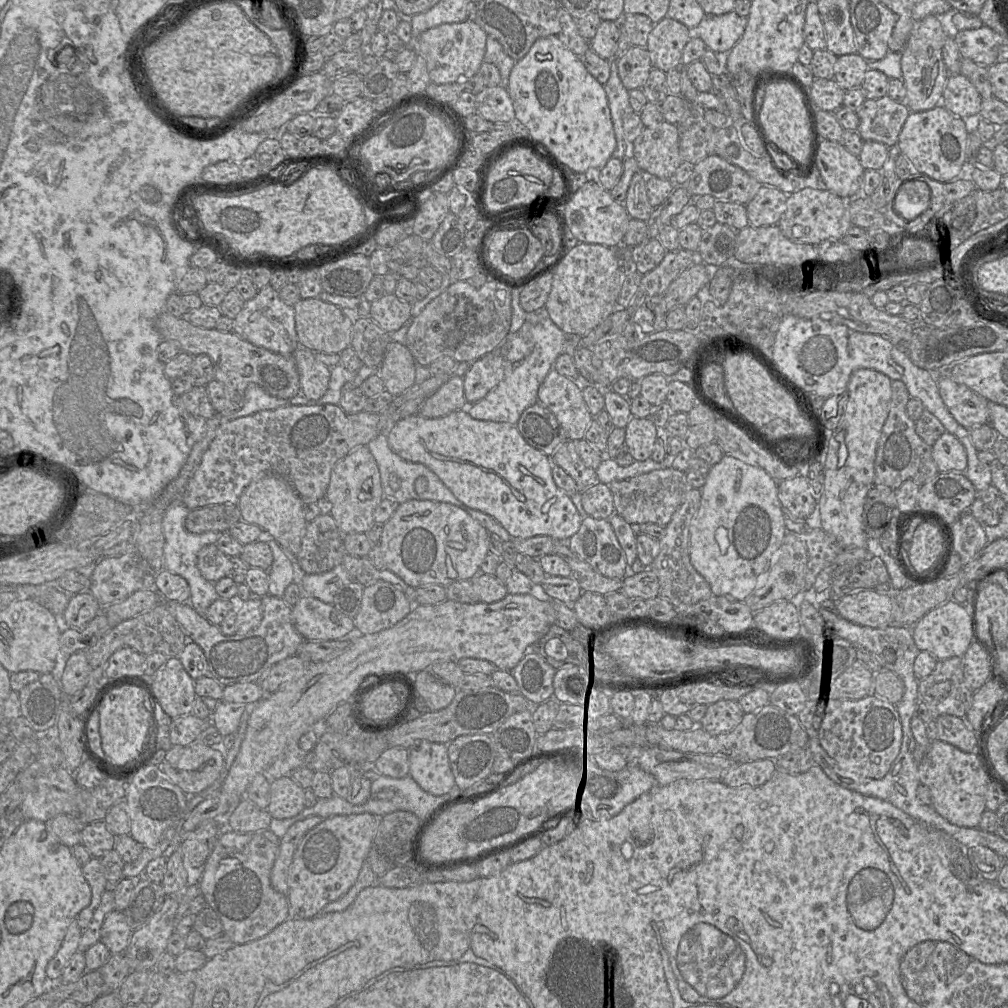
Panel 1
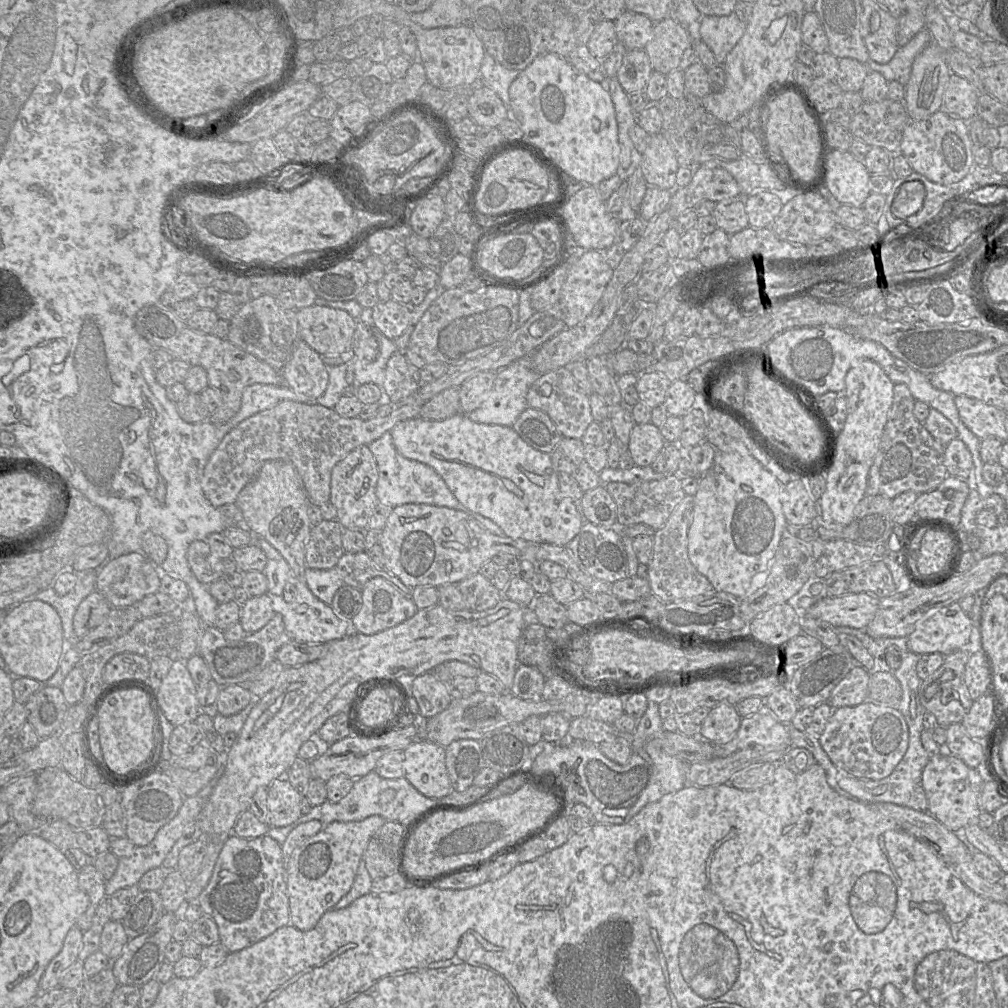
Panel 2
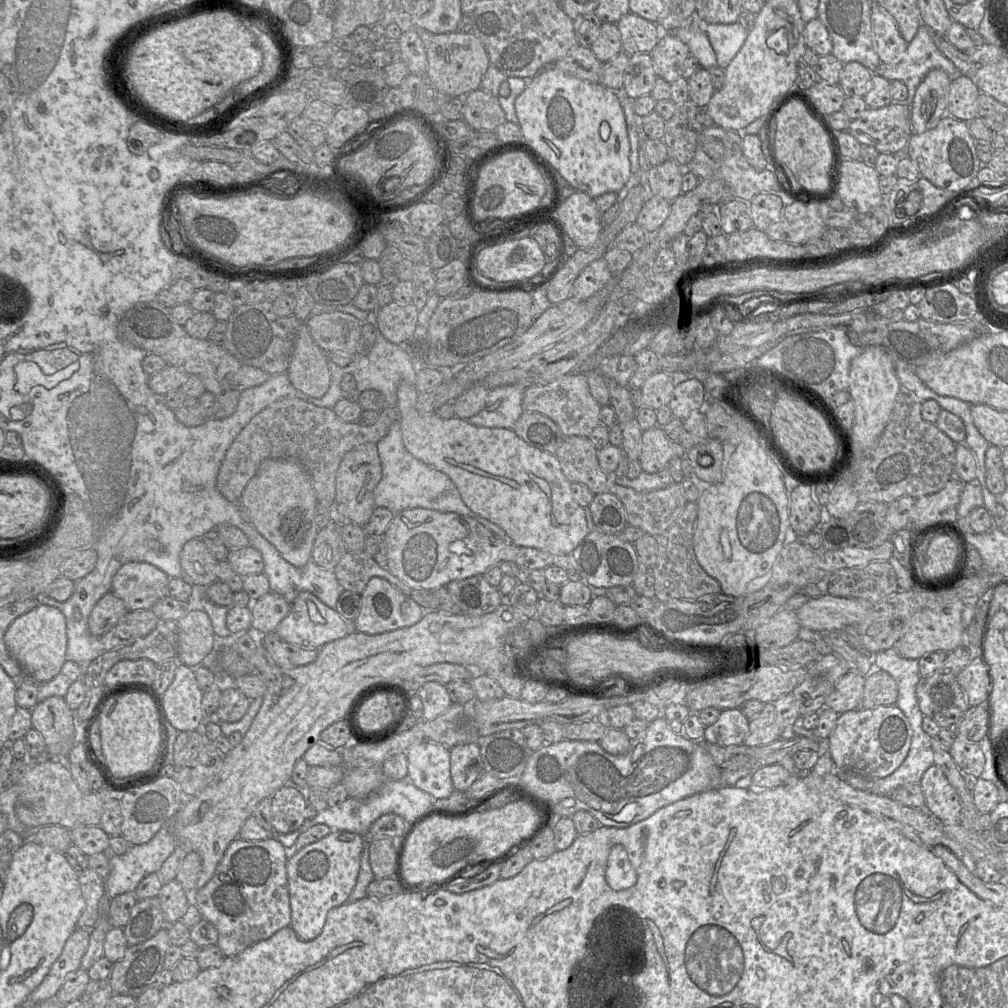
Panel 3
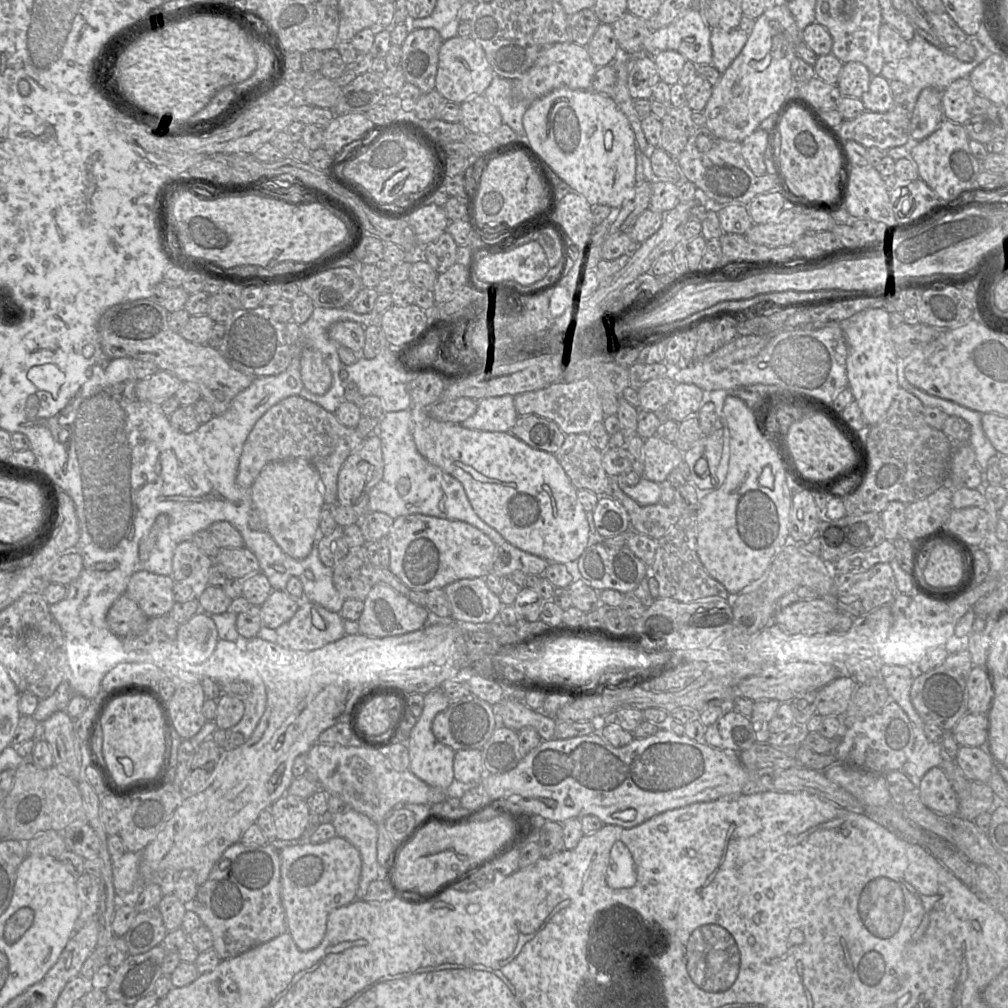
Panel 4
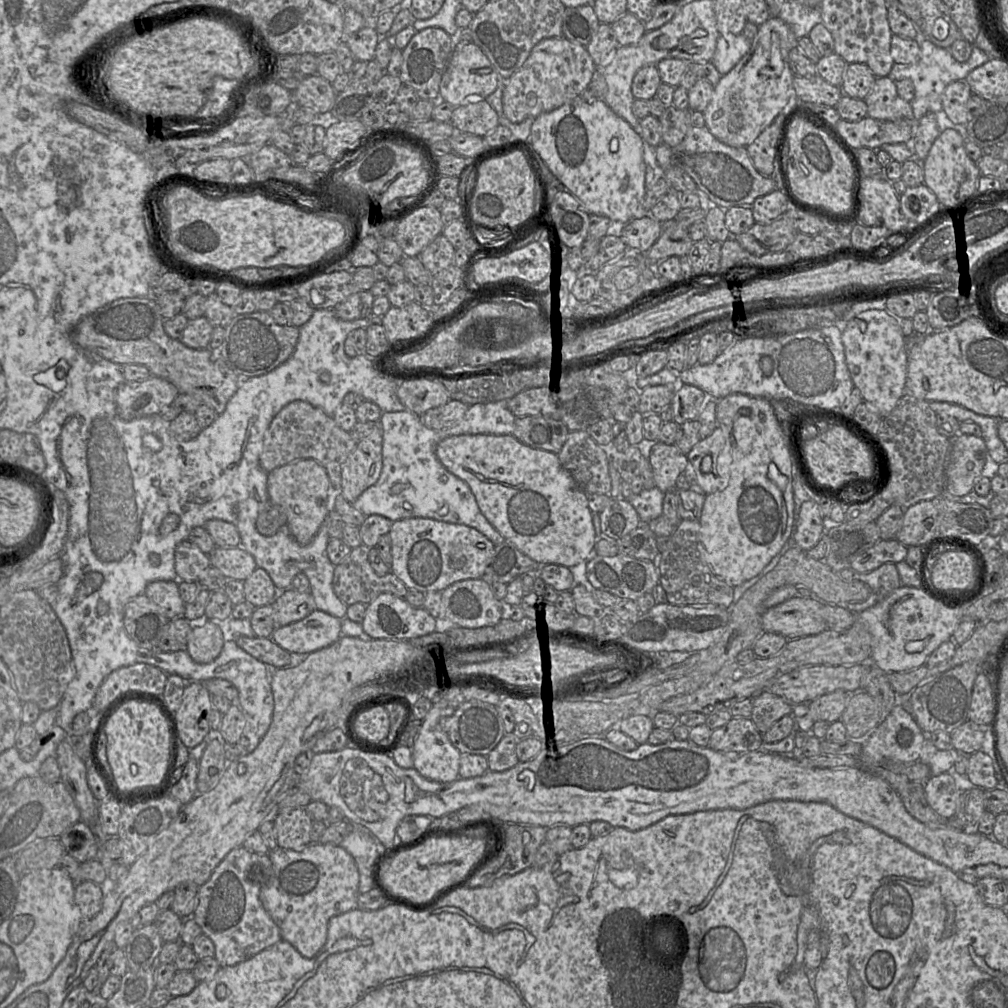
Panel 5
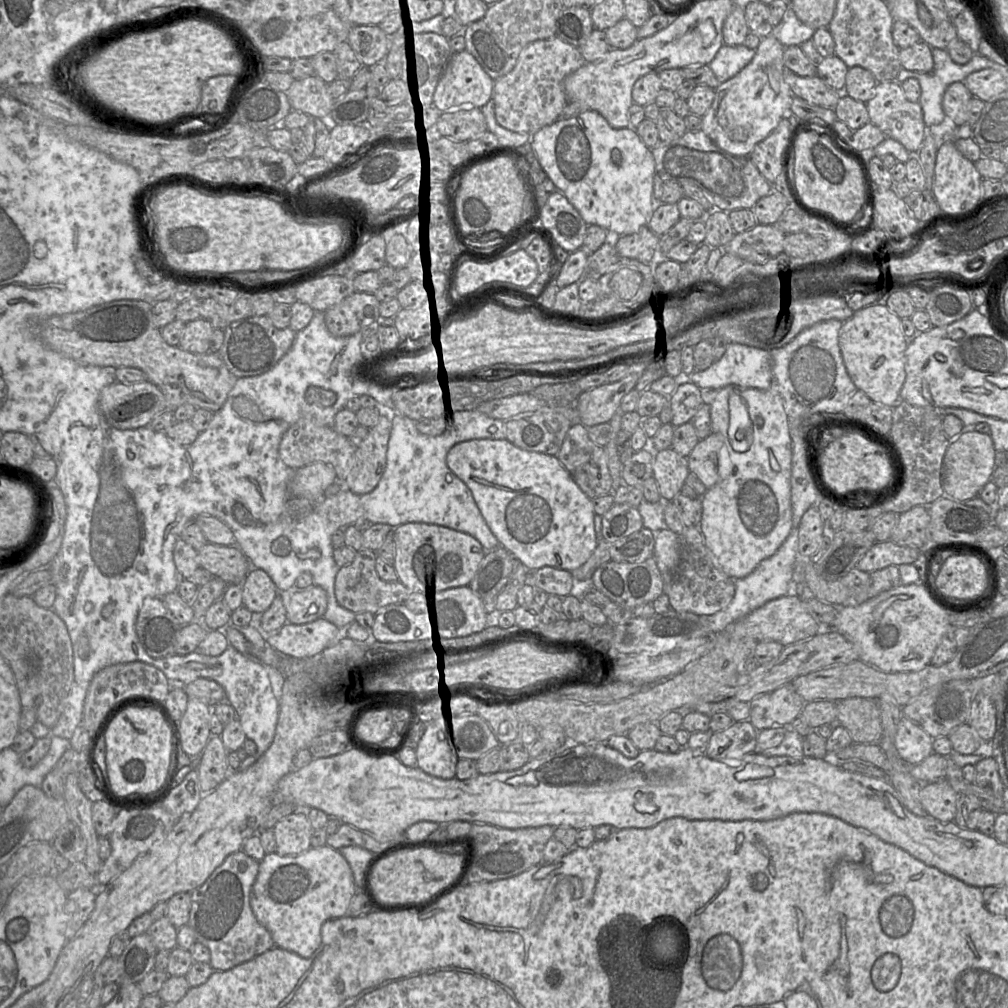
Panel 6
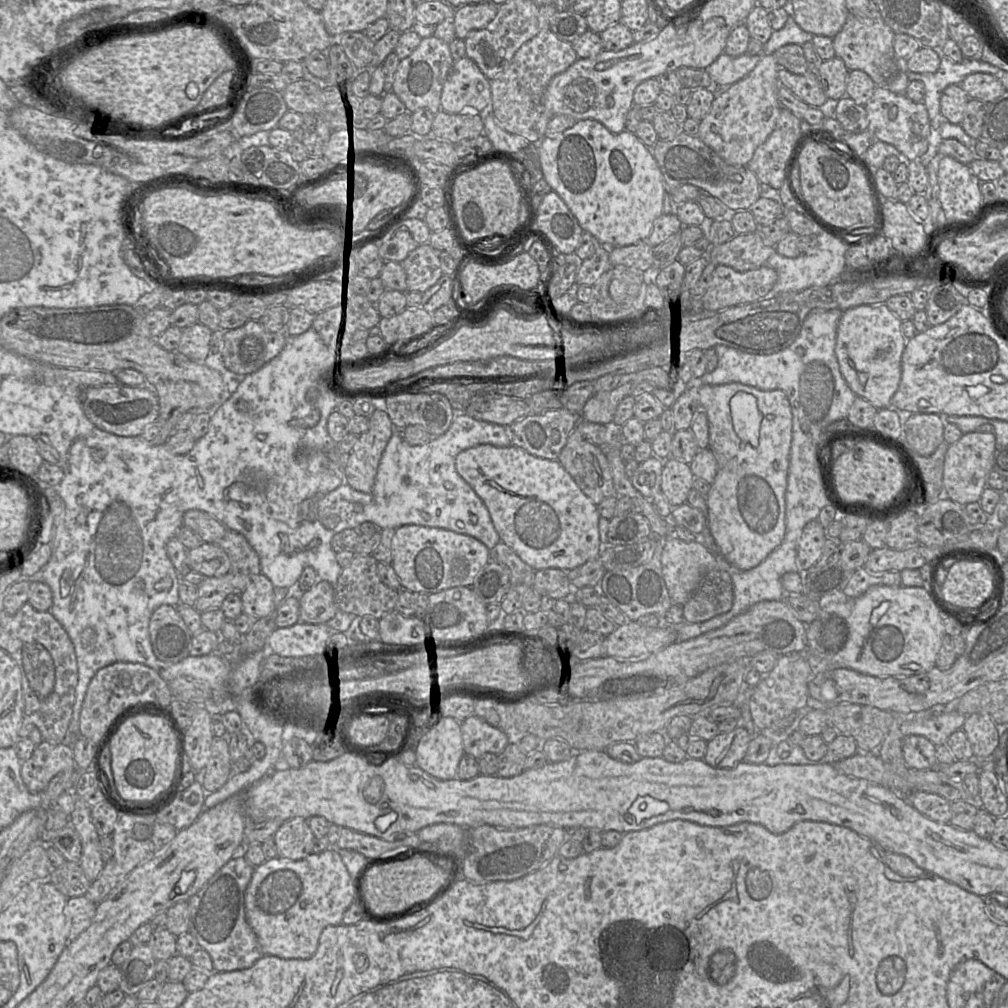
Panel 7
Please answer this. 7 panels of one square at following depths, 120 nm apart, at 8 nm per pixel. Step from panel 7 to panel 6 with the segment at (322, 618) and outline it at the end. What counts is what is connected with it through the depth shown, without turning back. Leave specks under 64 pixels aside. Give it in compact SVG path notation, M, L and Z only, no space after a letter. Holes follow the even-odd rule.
M312 585L292 593L282 593L287 623L301 625L322 618L327 609L327 594L319 586Z

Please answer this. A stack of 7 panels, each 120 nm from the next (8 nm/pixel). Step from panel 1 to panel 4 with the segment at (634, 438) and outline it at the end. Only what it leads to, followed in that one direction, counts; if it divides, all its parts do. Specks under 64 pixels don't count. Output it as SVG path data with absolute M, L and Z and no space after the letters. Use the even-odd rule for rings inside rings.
M657 435L644 439L643 477L661 483L667 480L669 473L684 460L675 443L667 442Z

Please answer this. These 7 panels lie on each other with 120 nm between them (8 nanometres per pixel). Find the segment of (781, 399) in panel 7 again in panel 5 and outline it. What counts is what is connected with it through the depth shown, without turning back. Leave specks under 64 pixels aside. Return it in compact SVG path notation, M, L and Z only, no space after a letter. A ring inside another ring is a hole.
M730 394L719 399L716 418L725 437L725 446L717 460L721 483L718 491L705 496L699 532L704 560L718 578L734 588L761 574L775 556L781 555L791 536L794 496L790 431L788 429L787 435L784 433L769 399L745 394Z

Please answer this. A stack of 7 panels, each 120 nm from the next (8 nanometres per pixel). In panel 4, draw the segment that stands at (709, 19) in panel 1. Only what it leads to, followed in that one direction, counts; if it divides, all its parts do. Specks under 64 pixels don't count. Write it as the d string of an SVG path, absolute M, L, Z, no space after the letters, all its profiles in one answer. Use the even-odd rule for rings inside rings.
M739 27L731 30L711 28L712 65L722 74L739 55L748 34Z

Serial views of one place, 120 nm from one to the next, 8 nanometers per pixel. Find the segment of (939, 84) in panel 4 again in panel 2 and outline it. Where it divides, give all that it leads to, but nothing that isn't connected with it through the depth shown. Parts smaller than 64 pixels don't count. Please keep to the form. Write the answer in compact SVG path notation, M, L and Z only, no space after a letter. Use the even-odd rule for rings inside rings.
M928 29L919 31L905 46L899 47L894 57L886 64L879 64L873 60L865 63L869 71L881 73L887 81L897 81L906 85L912 71L915 58L932 42L932 35Z

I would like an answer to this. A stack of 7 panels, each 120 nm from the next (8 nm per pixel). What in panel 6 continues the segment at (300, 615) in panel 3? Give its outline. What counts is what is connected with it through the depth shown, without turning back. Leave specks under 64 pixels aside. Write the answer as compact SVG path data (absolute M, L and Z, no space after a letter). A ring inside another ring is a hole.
M324 617L301 625L286 623L279 630L266 635L266 643L280 655L310 658L331 646L343 630Z

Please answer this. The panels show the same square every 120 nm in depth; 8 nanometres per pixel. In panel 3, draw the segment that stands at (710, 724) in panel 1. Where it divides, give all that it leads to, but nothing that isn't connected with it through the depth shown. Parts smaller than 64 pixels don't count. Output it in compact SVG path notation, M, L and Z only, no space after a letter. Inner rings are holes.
M739 708L725 709L716 722L705 727L703 740L720 746L740 745L748 731L749 719Z

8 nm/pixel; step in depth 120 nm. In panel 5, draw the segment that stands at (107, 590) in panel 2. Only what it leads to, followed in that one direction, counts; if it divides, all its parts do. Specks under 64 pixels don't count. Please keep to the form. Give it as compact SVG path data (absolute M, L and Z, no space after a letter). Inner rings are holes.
M157 580L150 582L144 594L153 601L169 620L183 617L185 603L179 594L179 581Z

